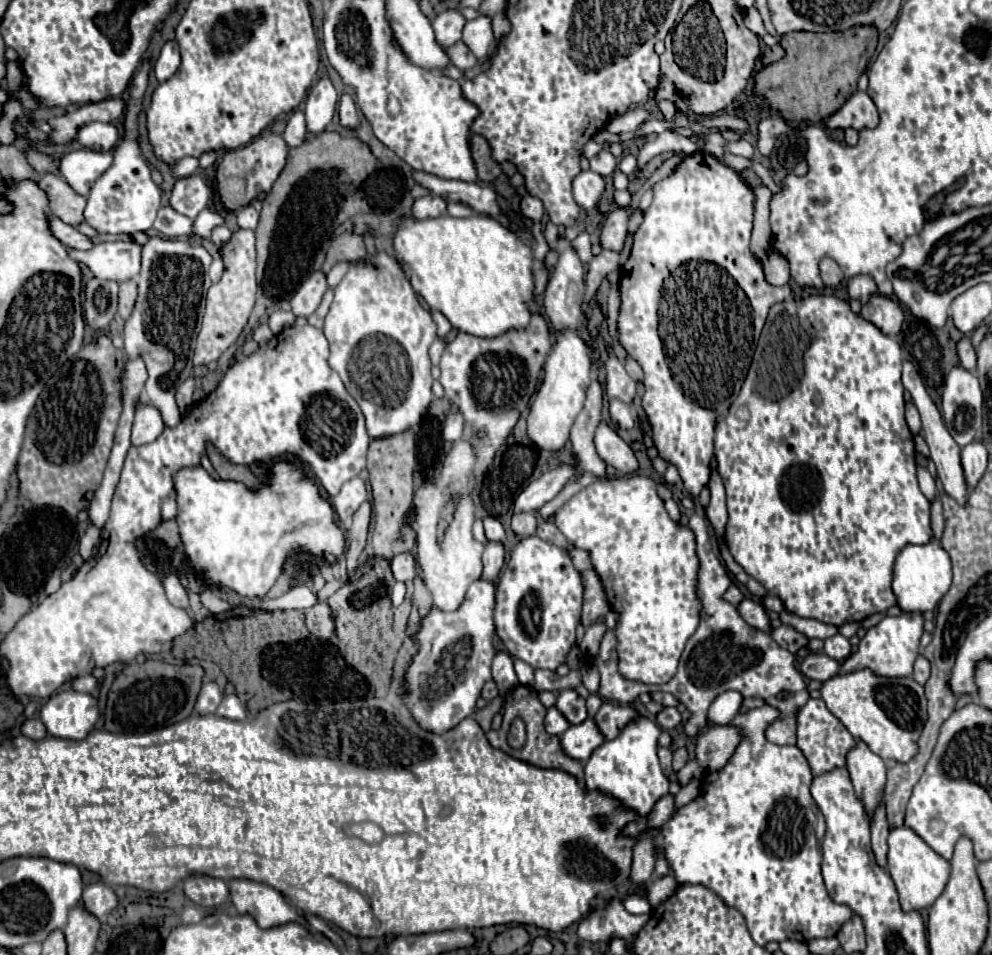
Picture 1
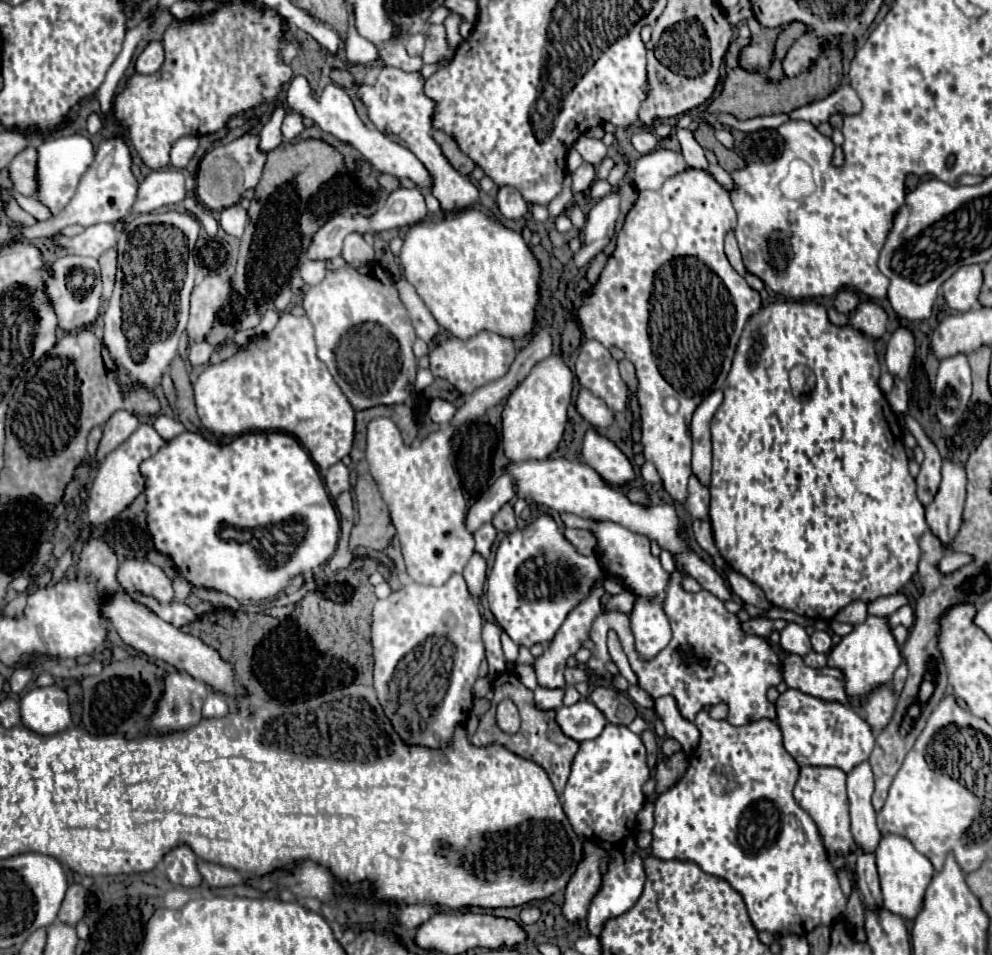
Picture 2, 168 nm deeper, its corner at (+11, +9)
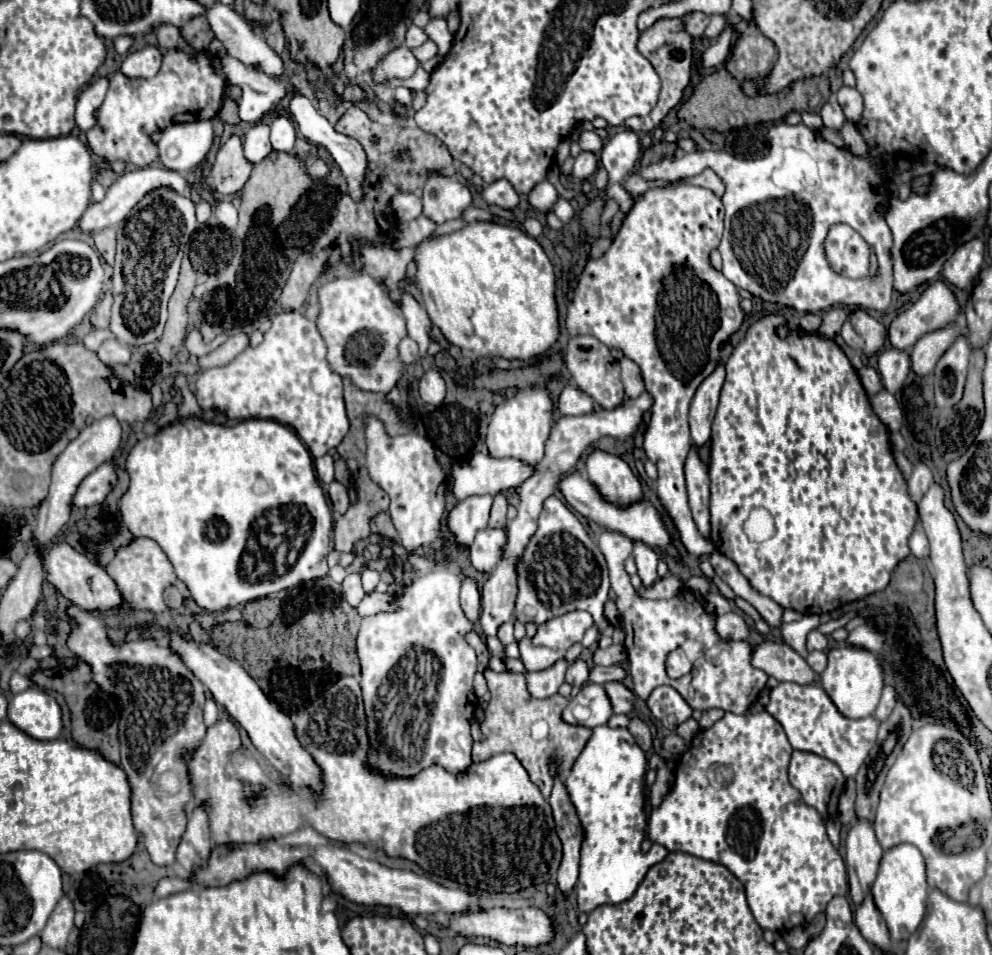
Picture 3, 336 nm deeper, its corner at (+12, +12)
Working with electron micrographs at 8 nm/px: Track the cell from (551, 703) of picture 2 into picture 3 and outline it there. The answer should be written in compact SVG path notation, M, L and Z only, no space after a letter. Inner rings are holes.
M562 658L552 668L544 668L540 672L526 672L526 682L528 682L528 692L534 698L548 698L554 696L564 682L568 662Z

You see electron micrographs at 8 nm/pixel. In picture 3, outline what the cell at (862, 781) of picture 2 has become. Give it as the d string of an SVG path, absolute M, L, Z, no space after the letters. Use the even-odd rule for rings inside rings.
M866 820L854 822L846 838L846 866L850 898L856 906L860 906L864 902L864 896L870 892L882 854L884 850L876 840L872 824Z

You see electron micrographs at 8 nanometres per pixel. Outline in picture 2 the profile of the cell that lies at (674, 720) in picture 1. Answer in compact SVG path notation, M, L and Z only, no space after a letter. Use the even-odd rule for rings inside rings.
M629 687L629 697L631 697L639 707L645 707L645 709L653 709L653 707L655 707L653 697L651 697L647 691L643 691L641 687Z

